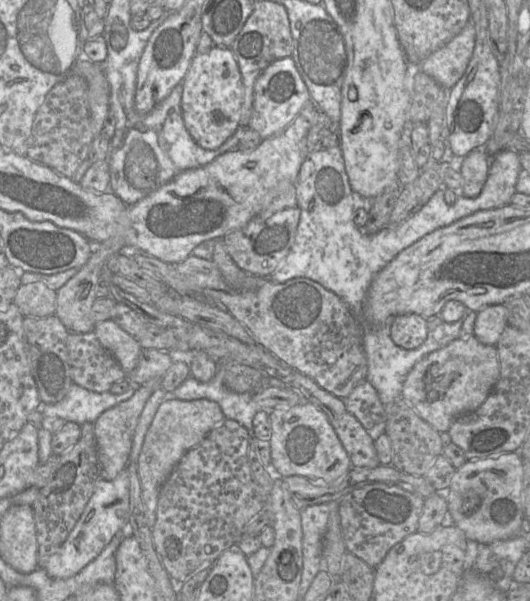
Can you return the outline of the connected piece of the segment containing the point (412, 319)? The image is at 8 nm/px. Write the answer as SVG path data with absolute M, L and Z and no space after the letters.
M415 313L400 314L388 323L393 342L406 350L419 347L426 339L428 319Z

